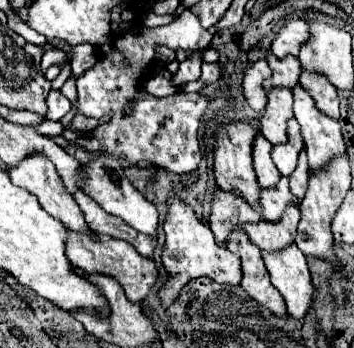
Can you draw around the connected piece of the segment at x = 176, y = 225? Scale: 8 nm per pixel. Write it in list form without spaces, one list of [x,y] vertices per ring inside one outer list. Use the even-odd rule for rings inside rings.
[[[176,196],[168,198],[164,234],[166,234],[166,242],[162,248],[162,264],[164,264],[164,270],[168,272],[168,280],[158,290],[158,298],[164,308],[172,304],[172,296],[176,296],[176,288],[186,286],[190,280],[198,276],[208,276],[220,284],[240,284],[242,270],[240,270],[238,254],[232,254],[228,248],[218,246],[212,230],[200,218],[196,218],[192,206],[188,206],[184,200]]]

